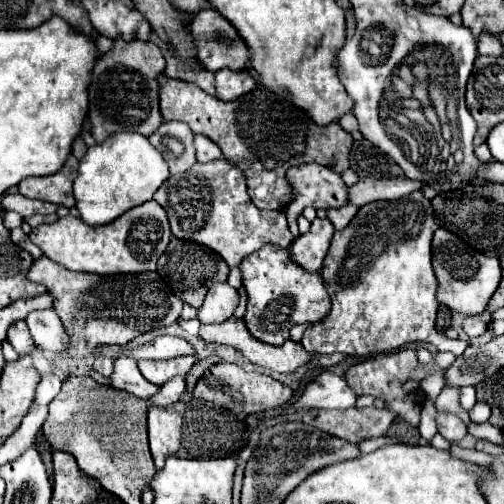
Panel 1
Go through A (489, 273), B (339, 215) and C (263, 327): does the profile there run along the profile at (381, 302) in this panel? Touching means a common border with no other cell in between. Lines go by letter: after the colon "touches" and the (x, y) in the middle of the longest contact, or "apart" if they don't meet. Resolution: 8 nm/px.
A: touches (433, 269)
B: touches (349, 221)
C: touches (329, 298)

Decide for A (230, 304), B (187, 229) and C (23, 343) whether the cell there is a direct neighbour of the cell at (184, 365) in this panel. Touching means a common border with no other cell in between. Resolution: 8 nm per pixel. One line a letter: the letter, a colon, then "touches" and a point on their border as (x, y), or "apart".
A: apart
B: apart
C: apart

